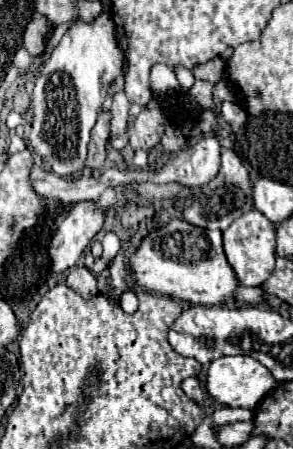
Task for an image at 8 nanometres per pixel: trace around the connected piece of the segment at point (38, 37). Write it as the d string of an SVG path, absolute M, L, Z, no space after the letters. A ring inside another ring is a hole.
M33 16L33 20L27 24L23 46L29 50L31 56L39 56L45 50L45 42L49 38L49 24L43 16Z

